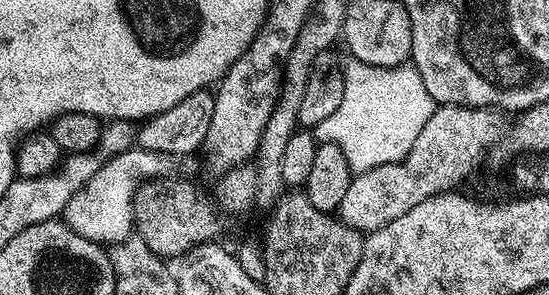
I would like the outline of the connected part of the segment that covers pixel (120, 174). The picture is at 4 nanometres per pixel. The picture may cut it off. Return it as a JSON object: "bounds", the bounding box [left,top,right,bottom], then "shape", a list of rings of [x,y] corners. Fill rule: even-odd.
{"bounds":[63,147,169,247],"shape":[[[140,147],[124,149],[122,153],[108,158],[99,167],[99,171],[91,175],[88,183],[73,196],[71,203],[67,203],[63,214],[65,224],[83,235],[83,239],[91,239],[96,245],[112,247],[126,241],[135,233],[135,202],[138,200],[139,190],[146,183],[160,178],[160,173],[169,164],[169,157]]]}

